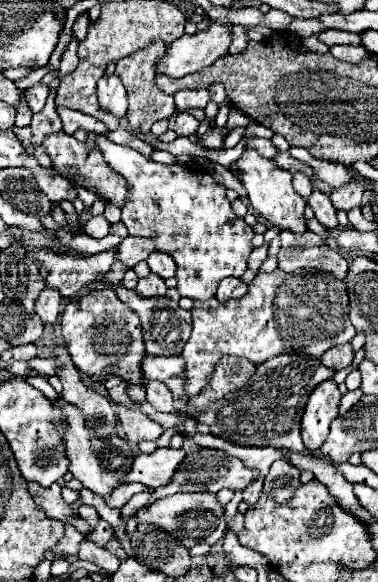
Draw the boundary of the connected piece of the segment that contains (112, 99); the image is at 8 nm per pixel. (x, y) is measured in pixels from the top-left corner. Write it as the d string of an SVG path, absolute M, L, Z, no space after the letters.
M104 74L102 80L98 80L98 102L104 110L112 112L118 118L126 114L128 110L126 88L116 74Z

